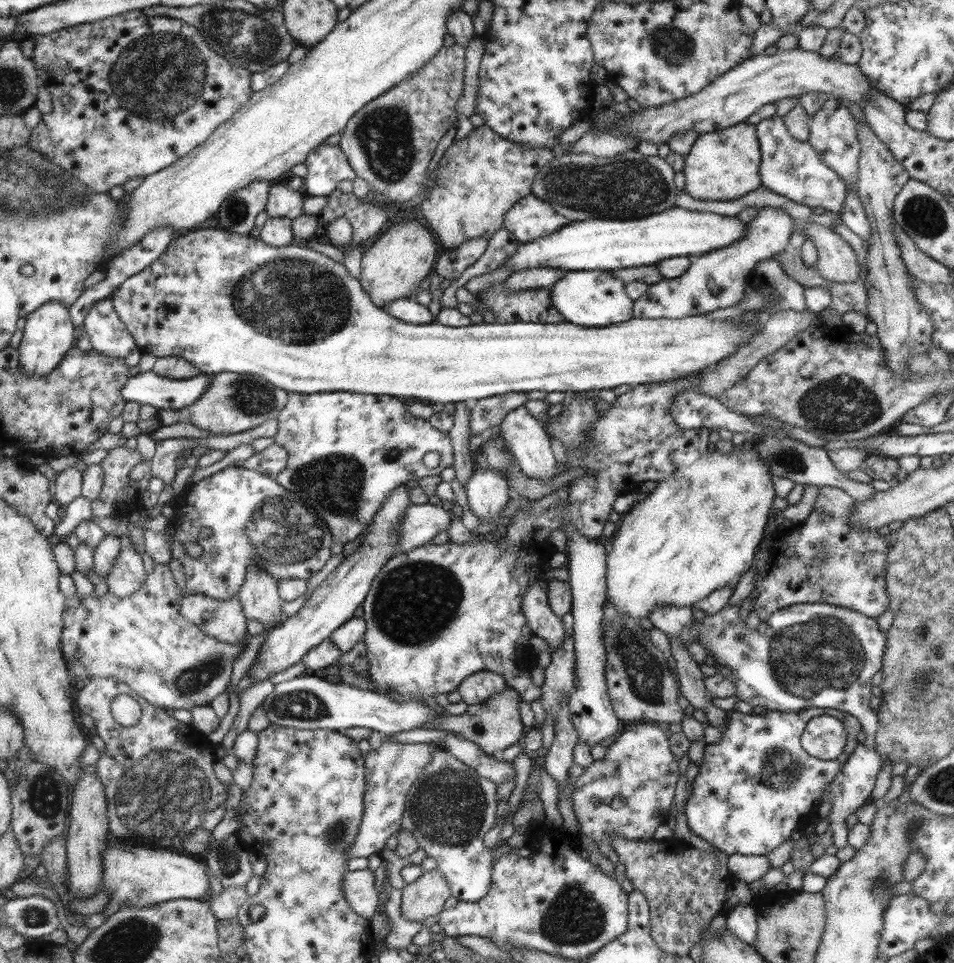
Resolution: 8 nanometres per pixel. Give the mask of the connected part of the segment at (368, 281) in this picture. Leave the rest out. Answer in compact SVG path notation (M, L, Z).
M401 222L389 228L365 254L361 260L361 276L359 282L363 290L369 294L371 302L377 308L387 308L391 302L399 298L413 298L413 292L419 284L433 274L437 254L435 254L437 240L433 238L427 226L417 222Z

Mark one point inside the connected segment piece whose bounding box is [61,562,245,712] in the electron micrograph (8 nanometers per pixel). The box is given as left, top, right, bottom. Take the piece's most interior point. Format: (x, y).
(142, 641)

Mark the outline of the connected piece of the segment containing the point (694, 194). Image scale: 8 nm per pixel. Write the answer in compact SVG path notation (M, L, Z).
M739 122L719 132L701 134L693 144L691 152L685 156L685 192L693 200L713 200L727 202L745 196L747 192L761 186L759 178L761 148L757 144L755 126Z

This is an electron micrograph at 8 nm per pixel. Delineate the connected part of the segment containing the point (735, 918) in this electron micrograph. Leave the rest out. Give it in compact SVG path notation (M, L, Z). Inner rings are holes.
M749 904L749 906L735 906L729 910L727 920L725 920L725 928L735 934L737 940L741 940L747 946L755 944L757 938L757 904Z

